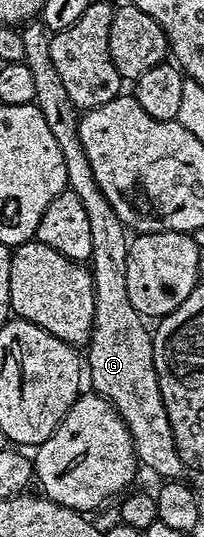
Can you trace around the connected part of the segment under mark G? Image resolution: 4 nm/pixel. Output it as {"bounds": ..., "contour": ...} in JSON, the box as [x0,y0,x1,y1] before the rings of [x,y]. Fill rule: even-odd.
{"bounds":[20,19,187,479],"contour":[[[34,19],[20,30],[26,51],[24,64],[31,71],[35,82],[35,103],[39,111],[43,111],[43,119],[47,119],[47,127],[51,127],[51,135],[59,143],[59,151],[63,151],[63,161],[67,163],[68,188],[79,195],[83,208],[87,211],[87,220],[91,226],[91,272],[95,287],[95,319],[93,333],[89,337],[87,352],[87,381],[92,392],[98,393],[110,401],[117,414],[125,421],[133,440],[133,449],[137,452],[138,462],[145,465],[153,473],[158,473],[161,479],[181,479],[187,473],[187,466],[175,447],[175,439],[171,431],[171,423],[167,419],[167,407],[163,403],[163,395],[159,391],[159,379],[155,371],[155,355],[153,354],[153,334],[150,326],[143,320],[141,314],[131,307],[131,298],[127,295],[127,251],[131,240],[124,223],[115,215],[115,207],[107,203],[107,195],[99,191],[99,183],[95,183],[95,175],[91,175],[91,163],[87,163],[87,151],[83,151],[83,143],[79,139],[79,110],[71,103],[71,95],[67,95],[67,87],[63,87],[63,79],[59,79],[59,71],[55,71],[55,63],[51,60],[49,50],[50,34],[40,20]]]}

